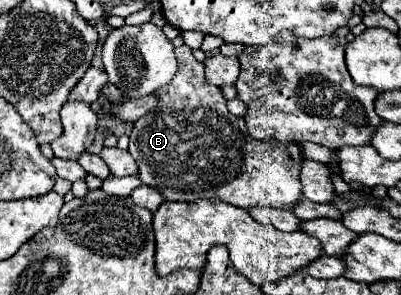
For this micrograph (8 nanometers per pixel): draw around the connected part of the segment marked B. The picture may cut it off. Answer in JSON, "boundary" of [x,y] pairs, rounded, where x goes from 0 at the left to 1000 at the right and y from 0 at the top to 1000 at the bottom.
{"boundary":[[[466,153],[436,166],[441,186],[441,254],[426,268],[416,295],[401,295],[382,322],[392,329],[387,376],[367,383],[347,410],[337,410],[332,444],[322,458],[322,519],[342,546],[347,607],[387,634],[416,681],[491,681],[491,675],[556,675],[581,688],[586,702],[636,702],[636,695],[676,695],[696,708],[726,708],[751,675],[751,512],[741,498],[721,505],[721,485],[636,478],[606,397],[586,397],[566,376],[566,342],[546,295],[521,288],[506,254],[506,214],[481,193],[481,173]]]}

